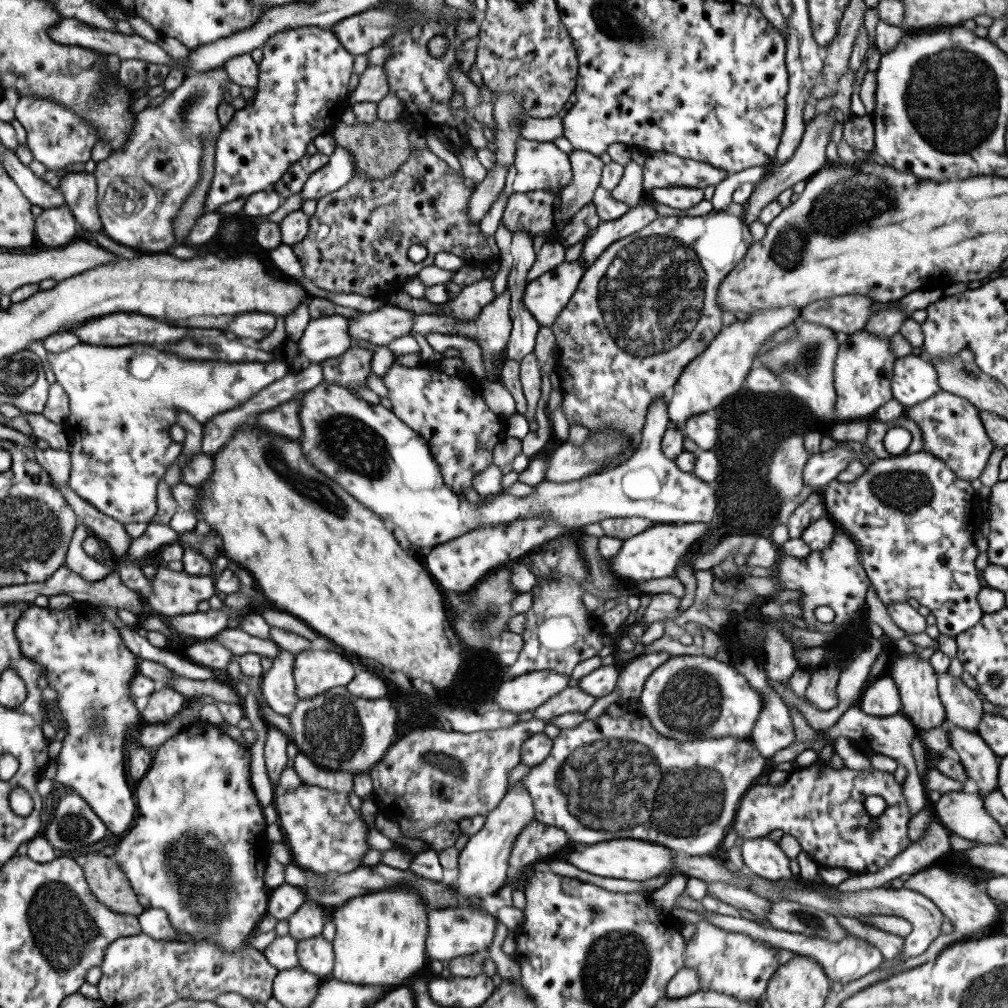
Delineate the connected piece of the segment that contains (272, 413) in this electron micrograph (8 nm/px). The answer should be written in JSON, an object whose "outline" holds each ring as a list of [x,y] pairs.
{"outline":[[[289,399],[287,402],[276,406],[275,409],[269,409],[257,414],[255,425],[261,427],[261,431],[275,433],[285,439],[297,440],[301,434],[301,425],[299,425],[299,401]]]}

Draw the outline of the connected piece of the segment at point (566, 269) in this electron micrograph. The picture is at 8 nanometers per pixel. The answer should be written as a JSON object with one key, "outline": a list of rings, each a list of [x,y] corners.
{"outline":[[[577,260],[563,261],[526,284],[521,304],[525,304],[527,312],[532,314],[539,327],[550,328],[555,316],[571,298],[583,271],[587,268],[581,266]]]}

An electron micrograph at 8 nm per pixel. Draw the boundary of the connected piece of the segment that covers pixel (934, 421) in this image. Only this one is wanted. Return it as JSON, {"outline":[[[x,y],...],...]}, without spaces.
{"outline":[[[939,390],[931,398],[905,408],[904,414],[911,417],[917,423],[917,429],[921,431],[921,451],[942,460],[961,481],[970,482],[979,479],[994,448],[977,411],[978,409],[965,398]]]}

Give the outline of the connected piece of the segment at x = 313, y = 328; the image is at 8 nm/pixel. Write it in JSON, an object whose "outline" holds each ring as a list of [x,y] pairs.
{"outline":[[[334,314],[308,320],[296,343],[299,352],[310,362],[341,355],[351,346],[351,337],[347,333],[347,317]]]}

